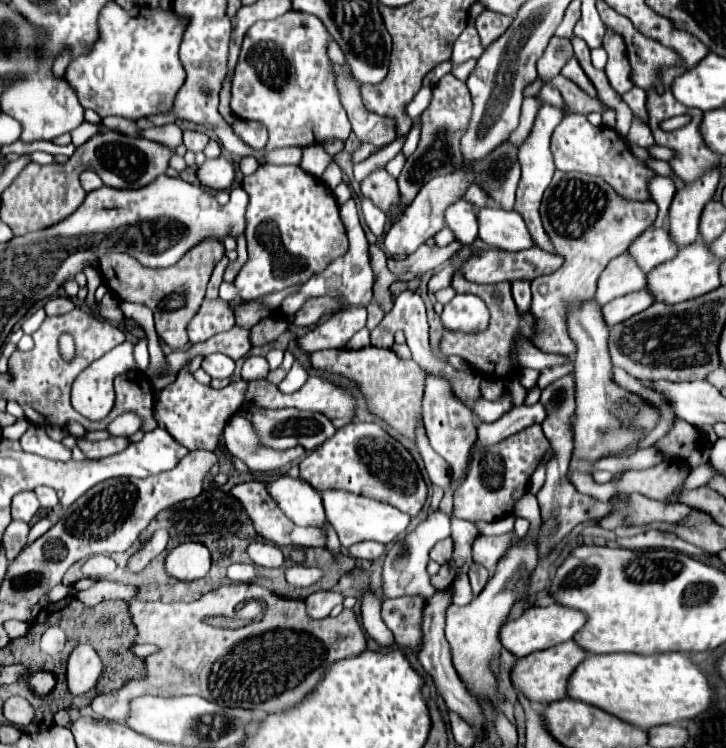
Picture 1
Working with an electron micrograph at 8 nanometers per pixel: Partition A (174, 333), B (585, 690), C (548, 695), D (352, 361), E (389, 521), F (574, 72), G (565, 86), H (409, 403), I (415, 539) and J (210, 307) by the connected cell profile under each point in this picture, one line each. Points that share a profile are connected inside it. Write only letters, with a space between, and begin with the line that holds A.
A
B
C
D H
E
F
G
I
J

